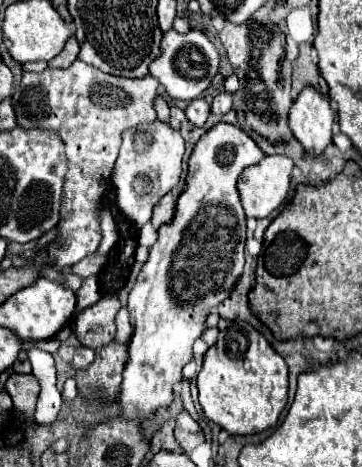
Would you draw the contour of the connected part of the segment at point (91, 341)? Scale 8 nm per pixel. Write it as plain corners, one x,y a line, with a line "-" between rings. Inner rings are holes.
114,295
102,297
92,307
76,315
74,335
80,345
90,349
100,349
114,339
114,317
120,309
120,301

